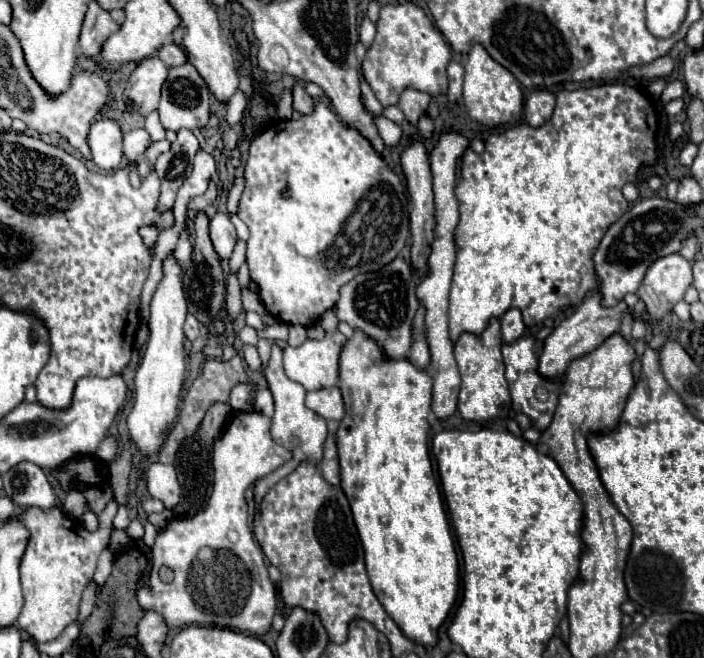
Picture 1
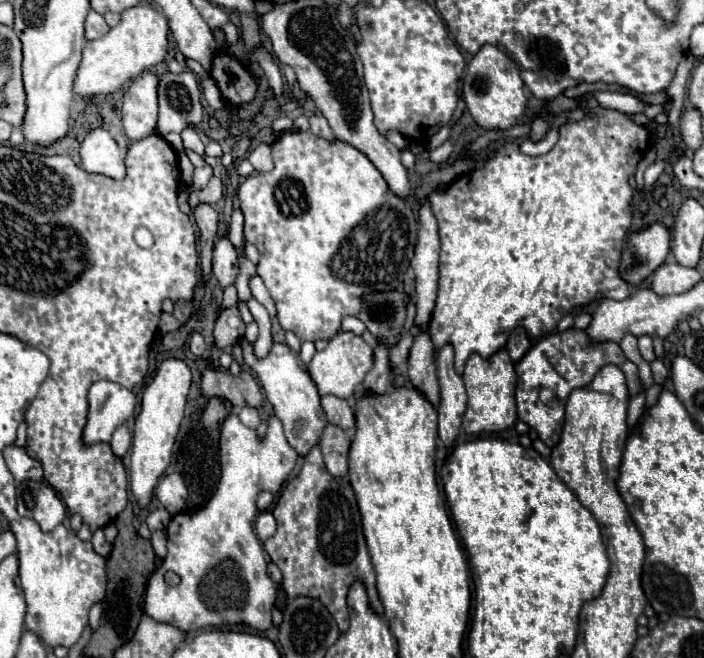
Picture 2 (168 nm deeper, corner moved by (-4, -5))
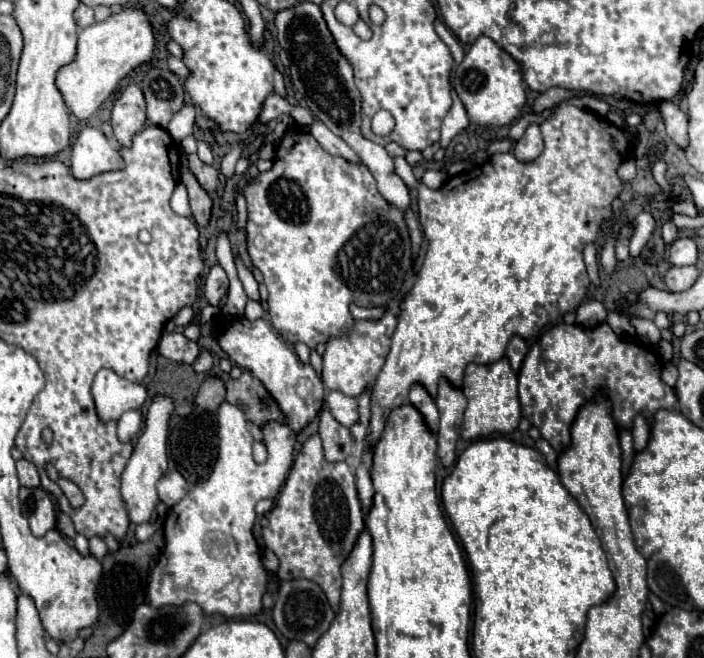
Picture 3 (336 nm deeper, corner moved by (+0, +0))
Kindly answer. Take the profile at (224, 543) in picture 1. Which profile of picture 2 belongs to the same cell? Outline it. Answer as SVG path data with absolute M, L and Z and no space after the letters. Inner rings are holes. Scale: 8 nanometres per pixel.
M230 413L220 431L220 465L222 475L216 493L212 499L194 513L178 513L168 523L168 555L162 561L162 565L152 573L144 597L144 611L162 623L170 623L174 627L180 627L184 631L196 631L202 627L220 627L220 625L250 625L252 629L266 631L272 626L272 607L276 602L276 584L266 573L267 560L263 546L254 533L254 519L258 517L256 499L262 489L278 489L288 479L290 471L294 469L298 459L298 453L288 445L282 423L278 417L268 419L268 431L266 437L260 441L256 437L256 431L246 427L236 413ZM168 571L174 571L180 575L180 583L176 587L170 587L164 581L164 575Z

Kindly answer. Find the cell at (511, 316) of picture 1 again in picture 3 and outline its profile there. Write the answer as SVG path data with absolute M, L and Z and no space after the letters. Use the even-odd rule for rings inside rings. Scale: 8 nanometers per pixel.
M512 336L510 342L508 342L508 348L506 348L506 358L510 360L512 370L518 370L518 368L520 368L520 364L522 364L526 352L528 352L526 340L520 338L520 336Z

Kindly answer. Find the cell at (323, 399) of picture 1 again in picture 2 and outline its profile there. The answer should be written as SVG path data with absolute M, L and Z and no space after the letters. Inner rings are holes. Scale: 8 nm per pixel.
M324 395L322 397L322 407L324 407L326 417L332 425L342 427L342 429L352 429L356 425L354 409L346 399L340 399L336 395Z

